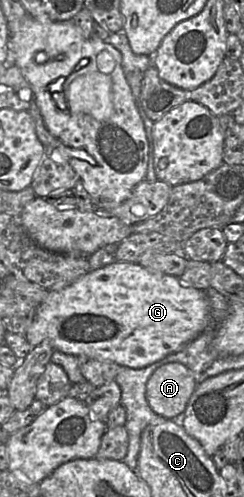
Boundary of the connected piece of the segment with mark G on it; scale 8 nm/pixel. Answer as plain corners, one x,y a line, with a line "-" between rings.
115,261
89,271
62,290
50,291
38,307
25,338
32,348
49,340
55,351
141,369
181,350
212,326
210,303
205,290
185,286
178,277
152,271
139,263

